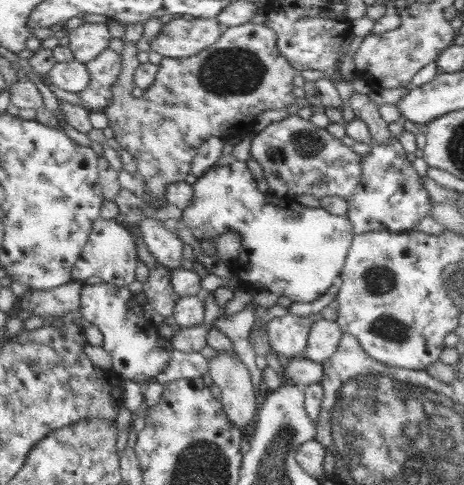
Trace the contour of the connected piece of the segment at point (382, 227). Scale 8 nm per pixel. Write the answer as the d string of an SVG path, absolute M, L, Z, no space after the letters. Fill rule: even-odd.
M393 128L389 135L387 142L370 144L369 151L361 156L358 183L351 198L346 200L345 216L351 223L353 234L383 231L405 233L430 211L427 191L411 163L405 159L406 152L401 148Z

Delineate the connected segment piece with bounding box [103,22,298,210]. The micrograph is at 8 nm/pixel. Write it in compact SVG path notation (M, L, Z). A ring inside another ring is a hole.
M247 22L246 24L241 24L239 26L223 27L223 32L224 34L220 36L220 39L217 40L212 47L205 48L204 51L199 52L196 56L194 55L184 58L165 57L160 62L161 68L159 68L155 82L146 91L144 91L144 94L141 97L137 98L133 97L133 88L136 86L134 81L135 71L141 67L141 62L139 62L139 58L137 58L137 56L139 56L139 50L137 50L137 46L135 46L135 44L129 44L129 42L124 44L124 51L121 53L121 58L124 60L124 68L120 79L113 87L114 101L113 104L109 105L103 112L108 119L108 127L113 130L114 139L119 142L123 149L128 151L135 158L137 172L144 177L148 191L151 193L152 197L157 197L159 199L157 205L150 205L147 203L147 206L153 207L154 210L167 204L168 184L184 181L185 176L190 174L189 169L191 159L195 156L199 145L208 136L216 136L217 138L230 141L236 140L240 136L243 136L252 130L256 116L261 114L264 110L281 110L283 108L287 108L290 104L292 104L292 102L294 102L298 95L298 92L291 84L291 79L297 74L297 71L291 68L289 63L280 56L275 45L277 37L271 29L263 26L263 24L251 24Z

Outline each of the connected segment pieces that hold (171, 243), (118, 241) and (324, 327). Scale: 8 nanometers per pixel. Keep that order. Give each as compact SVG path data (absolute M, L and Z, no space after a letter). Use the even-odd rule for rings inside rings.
M147 217L139 222L138 228L147 250L159 265L173 271L182 268L185 243L181 242L177 233L169 230L159 219Z
M101 217L94 222L89 242L85 245L81 259L77 261L72 273L75 279L82 281L98 276L105 282L117 286L127 286L137 280L135 278L137 276L137 257L135 237L129 233L127 227L115 219Z
M323 318L312 321L305 348L300 352L299 357L318 363L323 362L335 352L341 335L342 332L335 321Z

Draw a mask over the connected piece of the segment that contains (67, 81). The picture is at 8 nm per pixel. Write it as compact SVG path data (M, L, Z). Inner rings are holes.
M80 61L59 62L48 76L50 83L67 92L82 93L89 88L92 76L85 64Z

